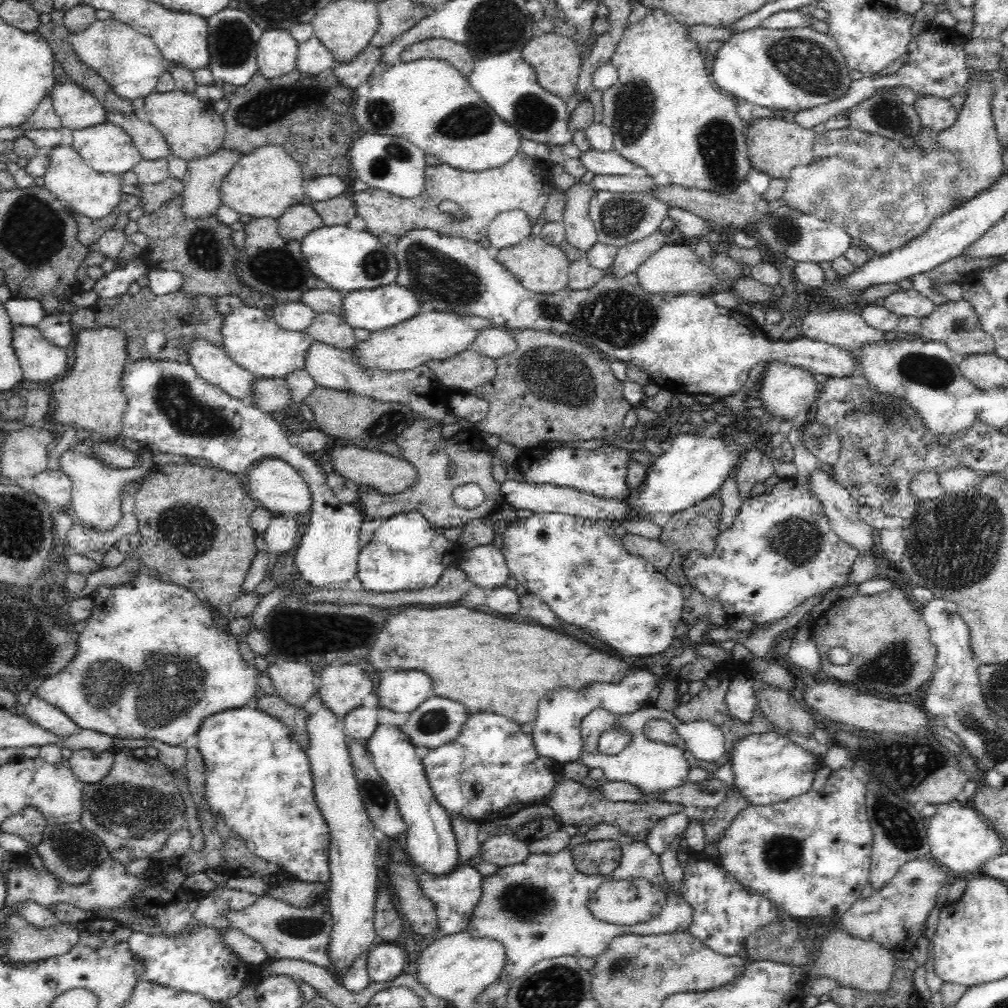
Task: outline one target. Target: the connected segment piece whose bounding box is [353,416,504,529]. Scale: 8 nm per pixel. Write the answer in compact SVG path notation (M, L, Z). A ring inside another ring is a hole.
M417 416L417 421L406 430L397 435L395 443L401 448L401 455L417 470L417 482L408 490L398 494L378 494L374 490L366 490L366 486L358 486L356 499L366 519L384 520L396 514L406 512L418 512L424 515L429 523L443 529L462 527L466 522L474 518L482 518L498 511L504 504L504 497L500 491L500 483L494 481L490 474L492 466L492 454L486 450L486 444L482 448L454 448L454 450L440 450L450 446L450 440L442 440L440 436L442 424L436 420L422 419ZM476 483L484 491L484 502L478 509L467 510L456 505L453 499L453 490L463 484Z

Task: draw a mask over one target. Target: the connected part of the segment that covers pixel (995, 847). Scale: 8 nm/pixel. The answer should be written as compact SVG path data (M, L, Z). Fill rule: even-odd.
M951 803L937 805L937 811L930 817L927 828L927 840L930 846L929 856L934 862L944 864L956 874L984 872L985 864L996 856L1001 856L1007 844L989 823L968 803Z

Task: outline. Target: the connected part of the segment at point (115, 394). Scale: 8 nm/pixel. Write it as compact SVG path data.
M112 327L78 329L73 345L76 361L70 373L46 385L56 402L50 424L72 425L75 430L88 431L94 438L106 441L121 438L121 415L127 406L127 397L120 386L120 374L129 362L126 335Z

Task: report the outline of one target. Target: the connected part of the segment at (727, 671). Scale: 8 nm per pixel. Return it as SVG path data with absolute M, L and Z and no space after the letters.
M734 660L731 663L716 665L716 668L705 679L705 685L701 692L697 695L693 695L689 704L681 705L673 711L674 716L676 716L676 719L680 722L707 721L720 729L720 731L724 733L724 737L726 737L726 756L732 752L733 747L736 746L742 738L750 734L768 733L772 731L773 727L773 724L768 723L768 720L763 716L763 713L758 707L755 708L754 718L752 722L748 723L748 726L745 726L744 723L730 717L730 714L728 714L729 709L726 708L725 704L728 684L730 684L730 680L732 680L736 674L740 674L740 672L746 674L746 677L752 678L750 665L739 665L735 663Z

